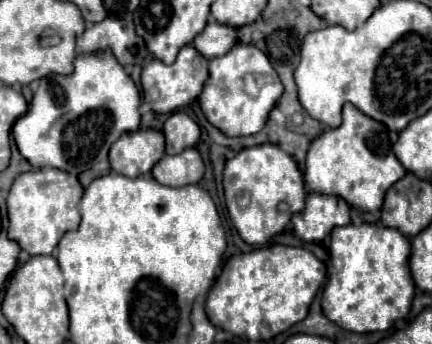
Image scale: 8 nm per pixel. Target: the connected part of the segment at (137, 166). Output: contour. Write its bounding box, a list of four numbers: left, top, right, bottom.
[110,129,164,177]

